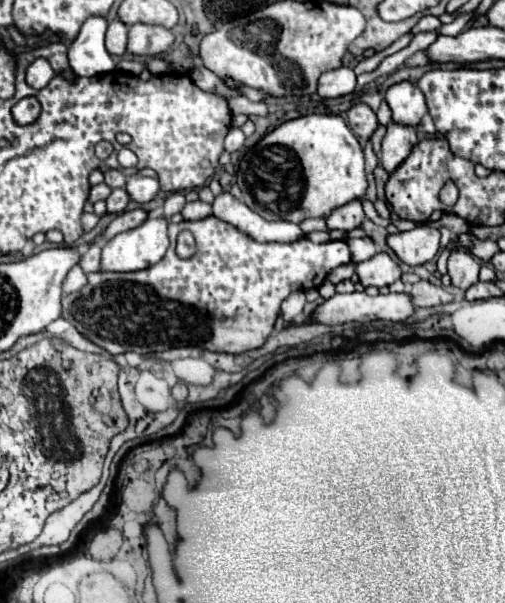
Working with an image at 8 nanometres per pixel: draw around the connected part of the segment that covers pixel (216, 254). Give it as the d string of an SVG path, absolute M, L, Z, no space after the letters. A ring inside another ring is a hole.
M206 217L204 221L170 223L168 237L168 253L154 267L134 273L88 273L88 283L80 293L76 291L62 297L62 317L70 321L82 335L86 335L86 339L106 349L110 355L126 351L148 355L184 345L218 353L244 353L264 345L280 313L280 303L292 291L320 287L332 269L350 263L352 259L344 241L328 241L318 245L304 237L294 243L258 243L216 217ZM184 229L192 231L196 237L198 251L190 259L180 259L174 253L176 235Z

